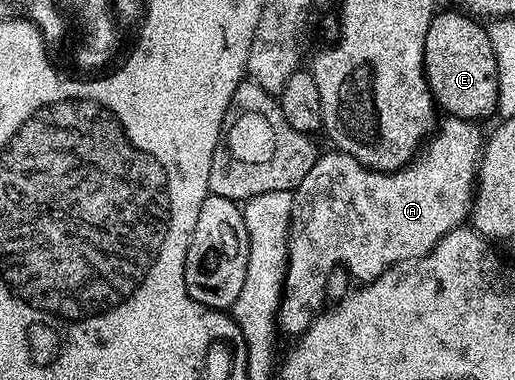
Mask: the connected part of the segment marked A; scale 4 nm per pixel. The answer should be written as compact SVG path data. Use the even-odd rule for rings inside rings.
M452 115L444 120L414 159L396 172L374 172L348 154L329 150L304 174L293 191L286 273L276 321L290 338L306 332L314 317L327 307L326 275L337 264L347 268L358 282L369 282L395 266L421 260L444 234L467 223L484 132L473 120Z

